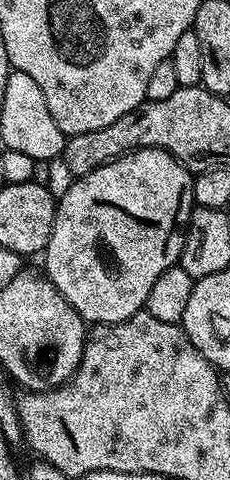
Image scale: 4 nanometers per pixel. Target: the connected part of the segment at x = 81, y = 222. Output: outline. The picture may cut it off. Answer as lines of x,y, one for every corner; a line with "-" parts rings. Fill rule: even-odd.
139,148
74,179
70,189
57,200
55,226
43,253
43,272
82,320
93,326
114,324
144,309
147,294
151,294
151,286
155,286
159,274
181,259
183,229
195,207
193,177
194,173
170,152

